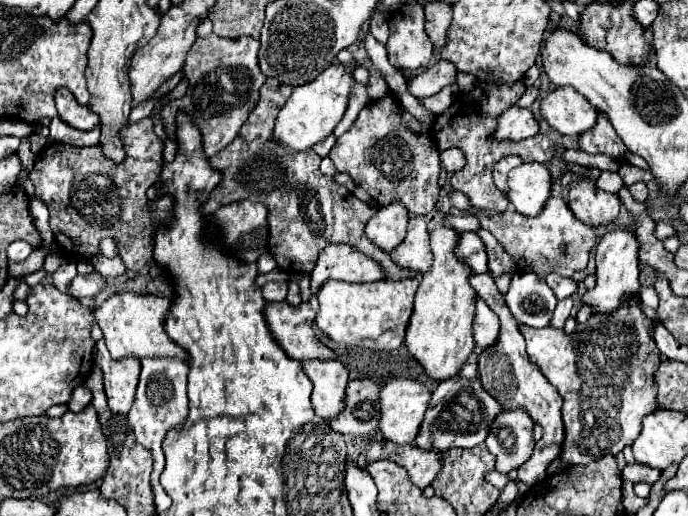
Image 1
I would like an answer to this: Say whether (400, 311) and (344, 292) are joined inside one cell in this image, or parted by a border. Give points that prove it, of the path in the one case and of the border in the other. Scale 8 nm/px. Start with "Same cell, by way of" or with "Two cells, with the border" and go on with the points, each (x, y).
Same cell, by way of (389, 308)

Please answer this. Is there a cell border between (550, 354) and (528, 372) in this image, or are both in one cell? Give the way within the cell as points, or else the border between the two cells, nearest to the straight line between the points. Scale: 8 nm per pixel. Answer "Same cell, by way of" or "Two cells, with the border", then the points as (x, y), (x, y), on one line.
Two cells, with the border (519, 325), (519, 330), (524, 336), (530, 359), (540, 368), (542, 375), (562, 396), (561, 418), (564, 424), (564, 442), (562, 445)

